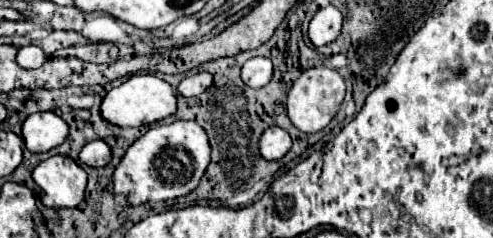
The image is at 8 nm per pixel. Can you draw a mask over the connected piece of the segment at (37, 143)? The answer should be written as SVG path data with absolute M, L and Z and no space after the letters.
M53 112L29 114L23 122L23 140L29 152L47 152L59 146L69 134L69 126Z

